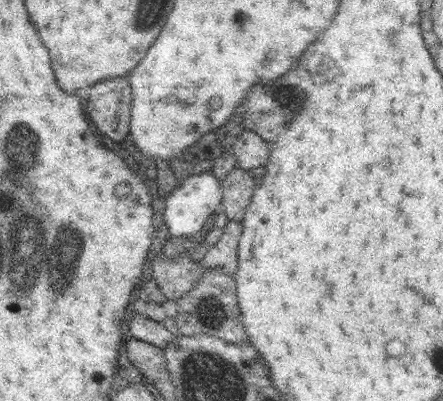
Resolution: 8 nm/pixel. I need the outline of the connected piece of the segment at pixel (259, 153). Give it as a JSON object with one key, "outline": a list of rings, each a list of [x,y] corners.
{"outline":[[[245,129],[233,145],[233,155],[237,159],[237,167],[243,171],[249,171],[255,167],[265,167],[269,163],[267,145],[269,143],[261,141],[257,137],[257,133]]]}

